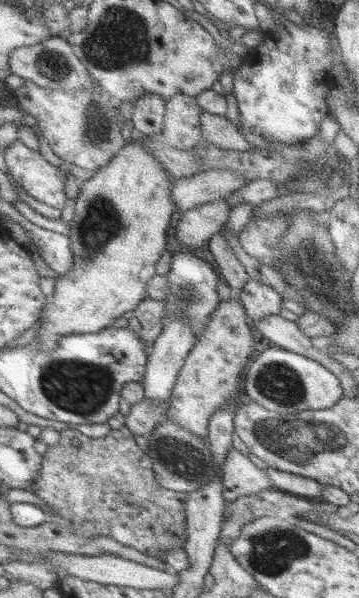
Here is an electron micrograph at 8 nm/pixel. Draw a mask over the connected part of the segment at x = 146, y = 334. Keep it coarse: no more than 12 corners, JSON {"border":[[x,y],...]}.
{"border":[[142,299],[133,310],[146,352],[162,330],[163,300]]}

